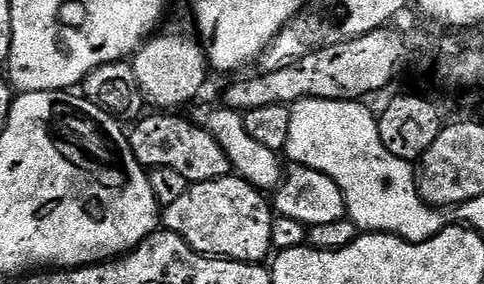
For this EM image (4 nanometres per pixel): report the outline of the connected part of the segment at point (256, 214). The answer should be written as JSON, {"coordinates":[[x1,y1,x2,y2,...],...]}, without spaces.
{"coordinates":[[237,175,196,181,176,203,165,206,164,225,208,257,262,263,272,253,272,223,276,216,271,202,262,197,259,190]]}

